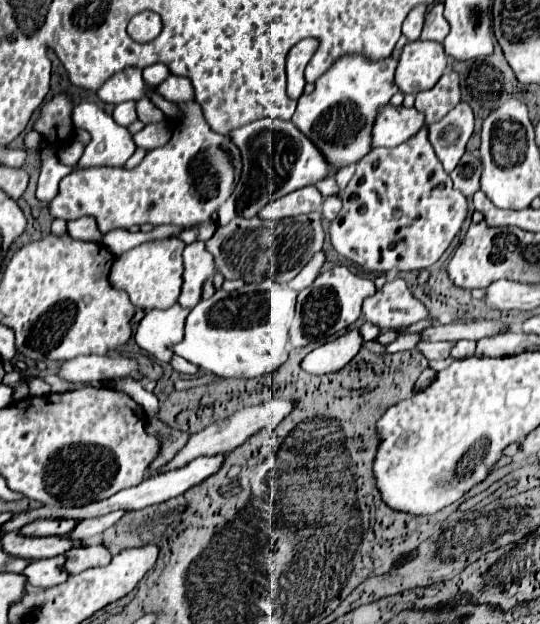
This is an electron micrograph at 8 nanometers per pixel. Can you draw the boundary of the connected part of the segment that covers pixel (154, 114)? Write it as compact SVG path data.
M141 97L135 107L139 121L143 121L145 125L147 123L159 123L159 121L165 119L163 113L157 111L157 107L149 99L145 99L145 97Z

